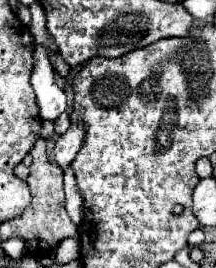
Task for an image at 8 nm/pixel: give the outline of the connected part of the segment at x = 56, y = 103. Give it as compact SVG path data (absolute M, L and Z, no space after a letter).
M35 46L35 68L31 74L31 86L37 94L37 106L43 120L55 120L67 110L67 96L55 84L55 74L43 46Z

